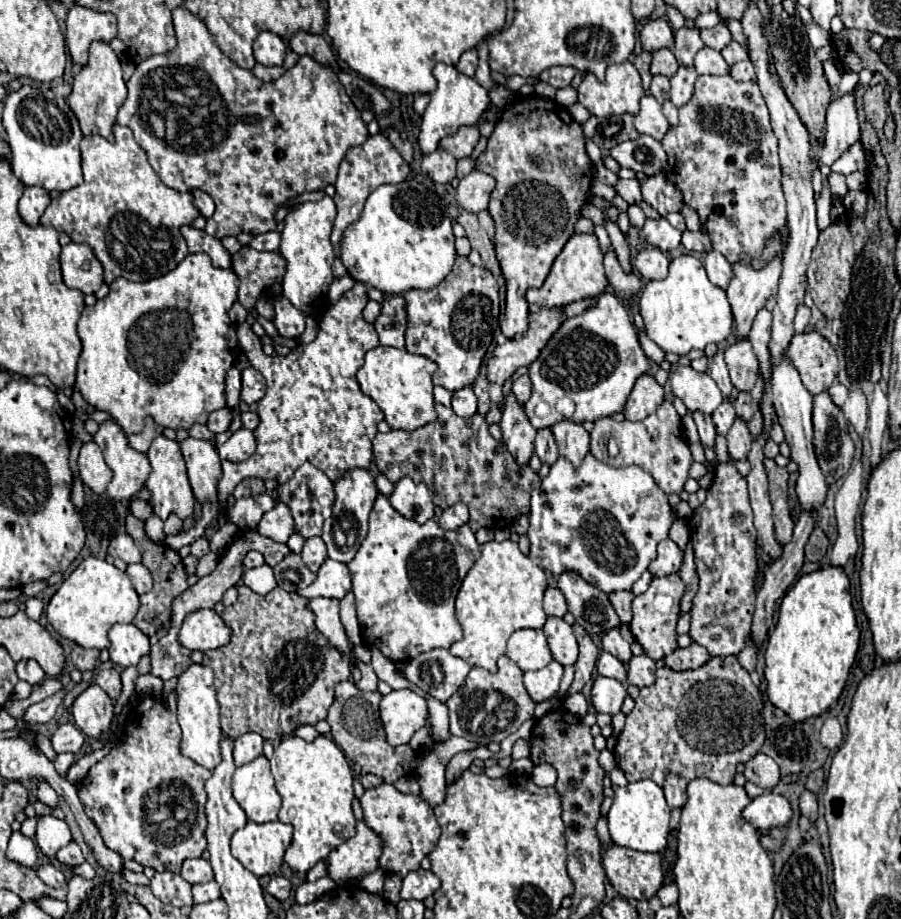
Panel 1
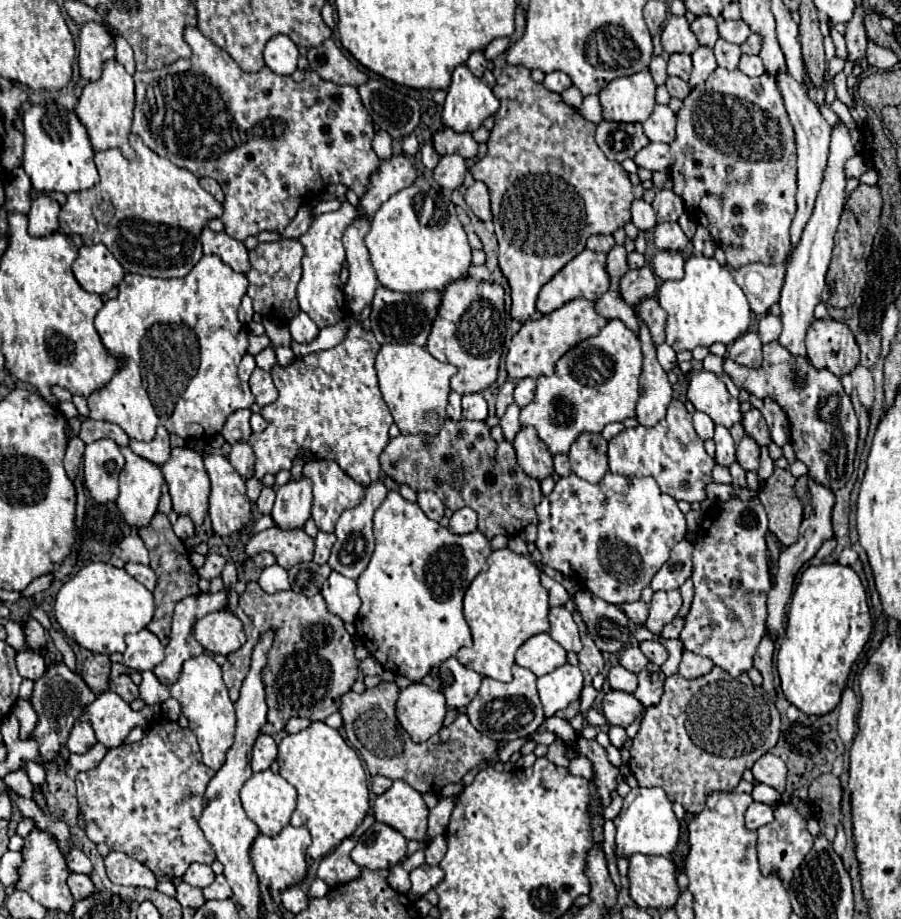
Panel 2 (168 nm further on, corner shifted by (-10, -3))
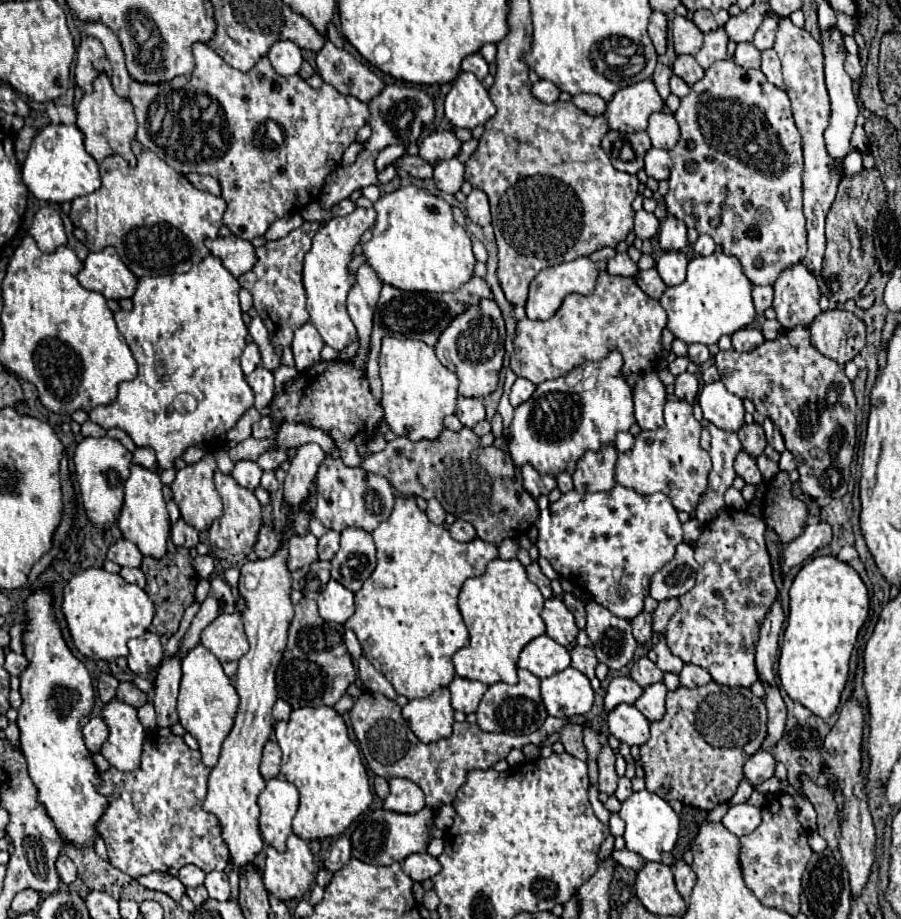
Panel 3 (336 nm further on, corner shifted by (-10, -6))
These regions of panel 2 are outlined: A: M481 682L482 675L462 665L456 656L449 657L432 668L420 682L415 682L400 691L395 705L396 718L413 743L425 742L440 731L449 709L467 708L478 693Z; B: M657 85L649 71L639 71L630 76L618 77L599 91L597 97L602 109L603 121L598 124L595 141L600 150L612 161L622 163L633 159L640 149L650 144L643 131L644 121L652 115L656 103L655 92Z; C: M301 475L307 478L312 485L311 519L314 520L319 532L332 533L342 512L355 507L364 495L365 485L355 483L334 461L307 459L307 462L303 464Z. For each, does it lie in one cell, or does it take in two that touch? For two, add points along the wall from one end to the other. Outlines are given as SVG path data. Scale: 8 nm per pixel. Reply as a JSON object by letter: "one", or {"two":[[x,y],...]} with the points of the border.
{"A":{"two":[[419,682],[437,690],[444,697],[445,704],[449,708]]},"B":{"two":[[603,120],[640,122],[642,124]]},"C":"one"}

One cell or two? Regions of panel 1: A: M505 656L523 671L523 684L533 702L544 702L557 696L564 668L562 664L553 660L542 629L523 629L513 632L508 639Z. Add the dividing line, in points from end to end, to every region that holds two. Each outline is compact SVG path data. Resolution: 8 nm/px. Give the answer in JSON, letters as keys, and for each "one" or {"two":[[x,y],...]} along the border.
{"A":{"two":[[553,660],[539,669],[523,672]]}}

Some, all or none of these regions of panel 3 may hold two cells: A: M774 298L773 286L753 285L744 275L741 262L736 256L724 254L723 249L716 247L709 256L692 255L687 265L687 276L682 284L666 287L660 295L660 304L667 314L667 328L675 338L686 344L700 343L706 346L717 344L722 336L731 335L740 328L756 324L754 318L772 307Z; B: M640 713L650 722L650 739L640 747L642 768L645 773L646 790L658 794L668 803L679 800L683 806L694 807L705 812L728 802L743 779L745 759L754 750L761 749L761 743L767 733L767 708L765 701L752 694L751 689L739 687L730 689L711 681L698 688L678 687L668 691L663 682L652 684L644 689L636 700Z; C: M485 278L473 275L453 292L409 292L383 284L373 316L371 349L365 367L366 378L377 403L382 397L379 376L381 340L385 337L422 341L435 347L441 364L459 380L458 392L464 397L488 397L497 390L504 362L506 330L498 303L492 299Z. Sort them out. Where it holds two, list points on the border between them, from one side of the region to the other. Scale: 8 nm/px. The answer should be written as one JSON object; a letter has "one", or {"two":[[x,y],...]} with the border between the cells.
{"A":{"two":[[753,285],[751,297],[754,308],[759,314]]},"B":{"two":[[668,691],[664,698],[665,711],[663,715],[660,719],[651,723]]},"C":{"two":[[489,297],[485,297],[477,303],[470,305],[460,313],[441,332],[435,346]]}}

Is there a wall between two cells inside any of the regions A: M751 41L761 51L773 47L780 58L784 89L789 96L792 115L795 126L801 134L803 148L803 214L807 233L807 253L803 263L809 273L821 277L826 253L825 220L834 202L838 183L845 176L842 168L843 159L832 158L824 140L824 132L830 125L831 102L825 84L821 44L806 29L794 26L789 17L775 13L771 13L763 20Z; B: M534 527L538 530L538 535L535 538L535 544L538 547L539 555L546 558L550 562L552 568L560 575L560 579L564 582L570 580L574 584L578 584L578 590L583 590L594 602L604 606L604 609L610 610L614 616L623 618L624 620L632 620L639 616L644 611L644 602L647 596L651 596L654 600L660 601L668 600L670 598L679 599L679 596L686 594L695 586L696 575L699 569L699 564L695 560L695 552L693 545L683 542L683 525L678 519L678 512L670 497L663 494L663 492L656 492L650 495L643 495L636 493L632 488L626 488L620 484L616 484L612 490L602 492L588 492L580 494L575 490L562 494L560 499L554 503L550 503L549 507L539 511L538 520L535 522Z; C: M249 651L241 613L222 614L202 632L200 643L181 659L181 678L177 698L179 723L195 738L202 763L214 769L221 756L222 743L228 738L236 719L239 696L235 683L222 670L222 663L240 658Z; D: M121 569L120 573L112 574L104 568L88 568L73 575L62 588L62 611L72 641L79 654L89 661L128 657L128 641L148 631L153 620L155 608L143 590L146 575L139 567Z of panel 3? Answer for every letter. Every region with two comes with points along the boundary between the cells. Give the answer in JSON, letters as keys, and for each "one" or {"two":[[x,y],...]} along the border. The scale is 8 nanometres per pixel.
{"A":{"two":[[783,17],[775,31],[773,46]]},"B":{"two":[[682,540],[675,547],[671,558],[651,576],[649,595]]},"C":{"two":[[200,643],[211,653],[221,663]]},"D":{"two":[[120,573],[119,575],[125,581],[138,585],[142,589]]}}

